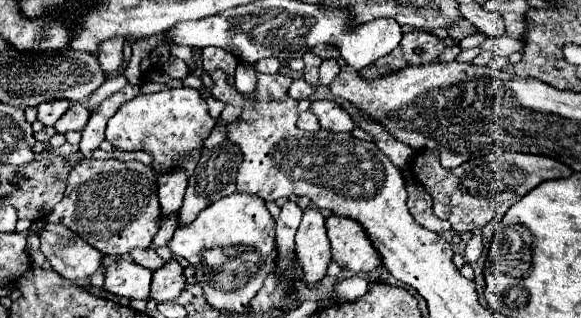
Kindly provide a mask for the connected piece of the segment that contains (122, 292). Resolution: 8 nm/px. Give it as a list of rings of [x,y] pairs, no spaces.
[[[114,261],[112,265],[104,267],[104,285],[102,289],[128,299],[148,299],[152,273],[132,261]]]

